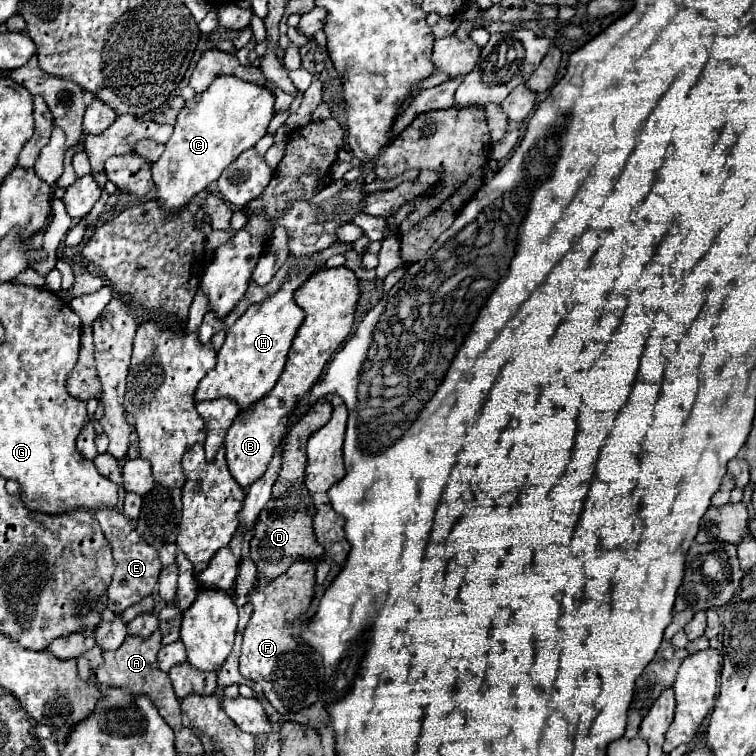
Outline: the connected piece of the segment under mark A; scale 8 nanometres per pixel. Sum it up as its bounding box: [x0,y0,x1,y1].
[95,629,203,755]

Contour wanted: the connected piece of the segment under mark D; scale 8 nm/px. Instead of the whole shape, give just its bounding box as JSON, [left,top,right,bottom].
[251,399,331,581]

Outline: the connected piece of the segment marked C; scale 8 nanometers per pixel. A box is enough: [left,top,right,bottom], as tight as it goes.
[151,75,275,211]

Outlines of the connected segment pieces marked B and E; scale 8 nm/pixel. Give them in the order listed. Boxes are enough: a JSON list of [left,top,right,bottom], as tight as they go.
[[225,267,359,487],[95,507,163,614]]

